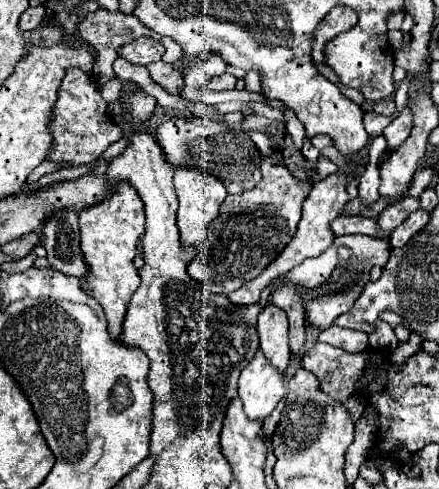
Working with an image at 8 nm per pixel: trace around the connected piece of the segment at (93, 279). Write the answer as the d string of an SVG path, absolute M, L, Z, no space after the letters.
M115 182L115 192L103 200L103 204L87 208L87 212L79 212L79 248L87 264L87 274L79 278L79 282L81 288L103 306L113 340L121 340L127 300L131 300L141 282L139 272L133 266L133 258L137 254L137 242L145 230L143 224L143 202L129 184L121 182Z

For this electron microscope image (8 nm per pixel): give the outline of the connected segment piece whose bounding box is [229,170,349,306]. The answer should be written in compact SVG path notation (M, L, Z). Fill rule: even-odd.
M339 170L335 172L333 176L321 180L321 182L315 182L313 184L313 190L309 192L307 200L303 202L303 216L299 220L299 226L297 226L297 232L291 240L291 244L287 244L287 248L281 252L281 256L277 256L257 278L249 280L243 288L235 290L229 294L229 300L233 304L239 304L239 306L249 306L249 304L255 304L259 300L259 294L261 290L275 278L287 274L291 268L295 268L297 264L301 264L305 258L311 258L311 256L319 256L321 252L325 252L333 240L335 240L335 234L331 230L331 222L335 220L335 216L339 216L339 212L345 208L345 204L349 202L349 194L345 190L345 184L347 184L347 178L345 174Z

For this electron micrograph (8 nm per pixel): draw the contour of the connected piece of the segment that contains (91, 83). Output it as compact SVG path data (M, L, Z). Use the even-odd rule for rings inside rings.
M81 68L67 70L61 82L61 94L57 94L57 102L51 110L51 120L47 126L53 134L53 146L45 160L59 162L67 168L95 162L113 142L123 136L123 130L107 114L107 102L101 98L99 86L95 80L91 80L91 74L83 72Z

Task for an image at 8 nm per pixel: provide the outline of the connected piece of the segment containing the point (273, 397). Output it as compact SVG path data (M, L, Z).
M259 350L251 364L243 368L239 376L239 398L243 402L243 410L249 420L265 420L271 416L279 400L285 396L287 388L283 382L283 374L277 368L267 364L267 358L261 356Z

